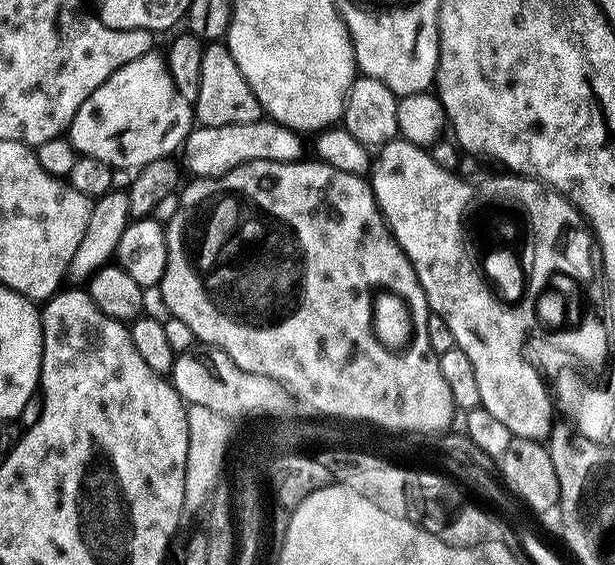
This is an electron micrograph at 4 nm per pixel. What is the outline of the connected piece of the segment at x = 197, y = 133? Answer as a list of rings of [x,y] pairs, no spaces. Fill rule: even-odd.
[[[261,118],[254,122],[241,122],[238,126],[193,127],[182,145],[182,164],[196,178],[225,176],[230,170],[246,162],[286,162],[295,164],[303,161],[305,137],[277,120]]]

